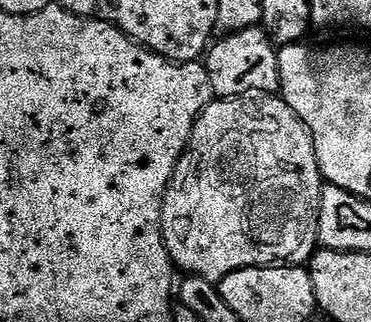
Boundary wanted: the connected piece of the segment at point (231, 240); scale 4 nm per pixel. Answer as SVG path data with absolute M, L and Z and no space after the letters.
M252 92L246 96L227 96L214 98L201 111L201 117L195 122L189 146L175 166L169 188L165 192L165 204L161 208L161 237L165 243L165 252L182 273L202 276L204 280L220 282L227 274L244 268L268 268L270 266L301 266L310 260L319 247L319 214L321 213L321 189L323 177L315 154L315 146L307 126L287 106L280 95L271 92Z

